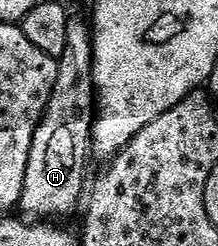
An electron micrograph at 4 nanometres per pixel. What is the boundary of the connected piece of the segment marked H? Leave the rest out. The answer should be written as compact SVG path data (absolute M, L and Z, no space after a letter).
M73 17L71 19L68 28L68 40L65 41L65 50L58 60L59 65L56 84L53 85L53 92L50 93L49 97L49 105L46 106L46 111L38 125L37 133L35 133L33 137L33 148L29 153L29 165L26 167L25 185L22 186L22 197L19 206L22 212L23 210L25 211L23 212L24 214L39 219L54 219L53 217L69 214L76 207L79 199L81 198L81 201L85 195L85 183L83 187L83 178L87 175L87 151L89 155L89 148L91 147L91 125L97 110L97 104L95 102L95 82L93 81L93 61L95 58L93 57L93 45L91 44L91 27L86 18L78 19L78 17Z

